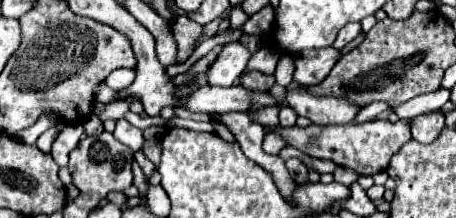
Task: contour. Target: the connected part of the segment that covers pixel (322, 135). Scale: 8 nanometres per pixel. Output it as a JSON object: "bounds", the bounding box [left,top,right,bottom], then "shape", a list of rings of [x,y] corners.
{"bounds":[264,119,412,175],"shape":[[[376,119],[370,123],[354,125],[354,131],[350,125],[332,125],[332,127],[310,125],[306,129],[302,129],[298,125],[294,125],[294,127],[282,127],[282,125],[264,127],[266,135],[276,133],[276,135],[280,135],[280,139],[286,141],[286,145],[292,145],[292,147],[300,149],[302,153],[316,157],[316,159],[332,159],[336,165],[350,167],[358,175],[376,175],[376,173],[384,171],[386,165],[390,163],[392,155],[398,153],[400,147],[412,139],[410,129],[412,129],[410,119],[398,119],[396,123],[392,123],[388,119]]]}

